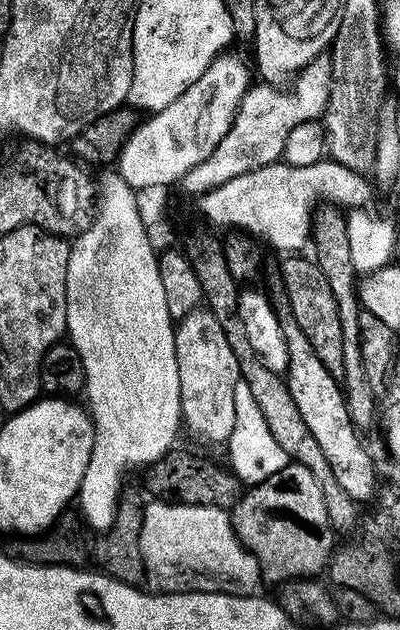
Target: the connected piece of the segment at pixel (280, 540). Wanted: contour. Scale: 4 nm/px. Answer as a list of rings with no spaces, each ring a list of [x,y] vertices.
[[[319,485],[318,488],[316,488],[316,491],[302,491],[302,495],[304,495],[304,493],[306,493],[306,497],[308,497],[308,499],[302,499],[302,501],[308,501],[308,503],[302,503],[304,507],[302,507],[300,511],[292,509],[292,521],[284,521],[284,519],[274,519],[274,517],[270,517],[270,515],[262,513],[260,509],[252,511],[252,509],[248,509],[248,507],[244,507],[244,509],[242,509],[242,507],[238,507],[238,511],[230,511],[234,531],[238,535],[238,539],[242,542],[242,544],[247,547],[250,552],[252,552],[252,554],[254,555],[254,559],[258,559],[258,563],[260,564],[260,575],[265,582],[276,581],[275,583],[283,583],[286,581],[293,581],[294,579],[298,579],[299,577],[307,577],[309,579],[312,579],[315,578],[317,575],[320,575],[320,573],[323,574],[328,568],[328,562],[332,560],[332,554],[337,548],[338,540],[336,541],[336,533],[334,530],[332,530],[332,525],[334,526],[334,517],[328,508],[328,498],[324,495],[324,485]]]

